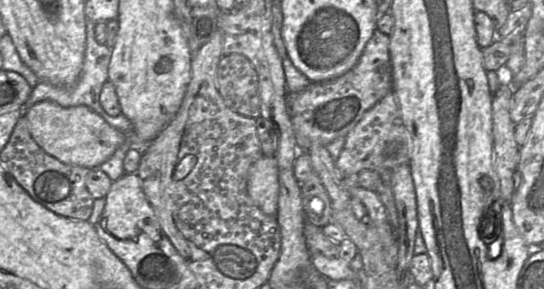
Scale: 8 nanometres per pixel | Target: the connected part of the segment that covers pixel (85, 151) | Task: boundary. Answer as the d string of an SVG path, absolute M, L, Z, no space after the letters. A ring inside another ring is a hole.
M41 101L24 112L34 141L49 155L64 164L99 168L127 142L127 137L109 125L99 114L85 105L64 108L53 101Z

